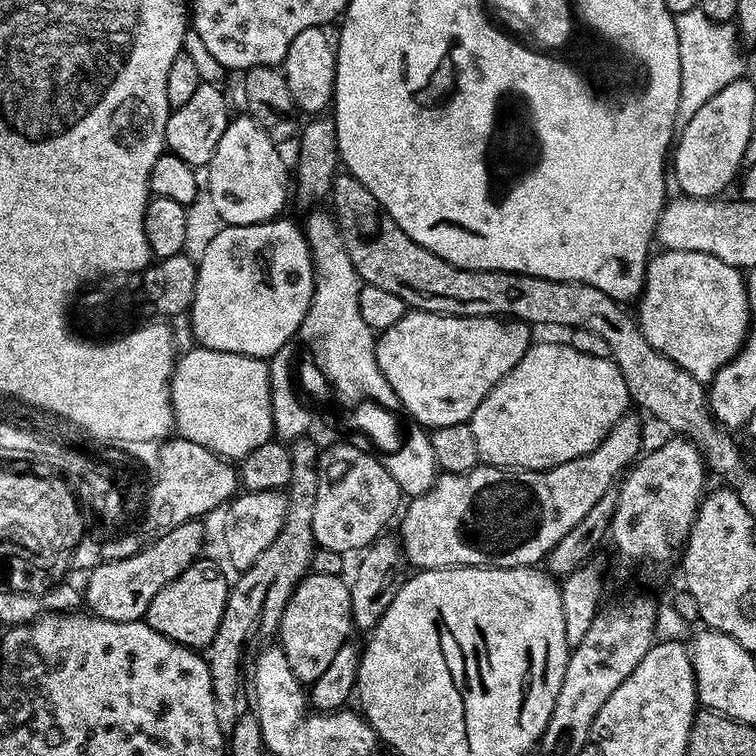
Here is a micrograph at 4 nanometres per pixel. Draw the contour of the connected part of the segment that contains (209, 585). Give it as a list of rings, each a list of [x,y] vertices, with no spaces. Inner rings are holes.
[[[198,559],[185,572],[178,574],[174,582],[162,586],[162,590],[154,594],[144,620],[154,630],[158,630],[158,634],[182,646],[197,650],[207,649],[214,634],[218,634],[218,626],[226,610],[229,587],[230,580],[224,577],[223,570],[214,561]]]

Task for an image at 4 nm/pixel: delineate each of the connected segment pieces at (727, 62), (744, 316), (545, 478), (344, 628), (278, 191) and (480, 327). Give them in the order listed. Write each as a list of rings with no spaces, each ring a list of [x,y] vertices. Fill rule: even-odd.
[[[699,7],[689,12],[678,12],[674,16],[678,34],[678,62],[680,63],[680,97],[678,98],[677,125],[683,126],[730,82],[745,75],[744,60],[740,57],[740,48],[736,45],[738,32],[731,23],[712,20],[700,12]]]
[[[660,250],[649,259],[644,291],[638,297],[640,333],[666,358],[670,358],[682,370],[694,374],[702,382],[711,381],[716,371],[740,351],[748,334],[748,286],[741,269],[714,258],[714,254],[702,254],[694,250]]]
[[[625,414],[621,416],[619,422],[608,431],[607,436],[605,436],[604,440],[594,449],[594,451],[589,452],[586,456],[574,458],[570,462],[562,462],[553,468],[546,468],[542,472],[529,472],[527,470],[505,471],[503,468],[477,466],[471,468],[468,472],[463,472],[462,474],[454,474],[453,472],[450,472],[437,475],[432,488],[426,490],[422,496],[411,497],[411,499],[407,501],[406,507],[403,509],[402,517],[404,516],[404,521],[400,524],[400,532],[398,531],[398,536],[402,541],[405,561],[407,561],[411,567],[413,564],[413,569],[416,570],[423,570],[425,568],[458,568],[461,566],[467,566],[470,568],[527,568],[529,566],[539,565],[548,555],[548,552],[552,551],[554,546],[557,546],[558,542],[560,542],[561,539],[578,524],[578,522],[582,522],[582,518],[585,518],[586,514],[593,509],[598,498],[602,497],[602,494],[605,494],[608,488],[613,487],[613,485],[617,483],[618,477],[621,473],[623,473],[625,469],[627,469],[629,465],[641,455],[641,452],[640,424],[634,417],[632,417],[632,414]]]
[[[309,571],[308,575],[298,582],[292,597],[284,604],[283,610],[278,625],[280,649],[286,654],[286,662],[290,662],[290,670],[294,670],[294,678],[298,678],[305,686],[311,686],[318,678],[322,678],[322,673],[330,666],[334,654],[338,654],[338,650],[342,650],[342,646],[349,643],[351,636],[348,635],[353,635],[349,581],[343,575],[331,576]]]
[[[241,114],[240,117],[229,119],[228,125],[226,126],[226,130],[222,134],[222,138],[218,142],[218,150],[214,154],[214,158],[207,164],[206,173],[208,172],[208,180],[206,176],[206,196],[208,192],[208,196],[212,199],[212,208],[217,212],[218,215],[224,219],[223,223],[225,225],[229,224],[264,224],[268,220],[277,219],[281,215],[280,212],[284,208],[284,199],[287,196],[290,196],[290,172],[284,169],[284,160],[280,157],[280,152],[278,149],[277,141],[270,139],[270,137],[266,134],[266,130],[262,130],[258,125],[252,121],[252,117],[247,114]]]
[[[405,311],[394,326],[379,333],[376,358],[380,372],[400,399],[400,408],[413,416],[425,429],[468,424],[486,394],[510,371],[525,351],[524,336],[516,328],[492,328],[491,316],[443,316],[437,312]]]

